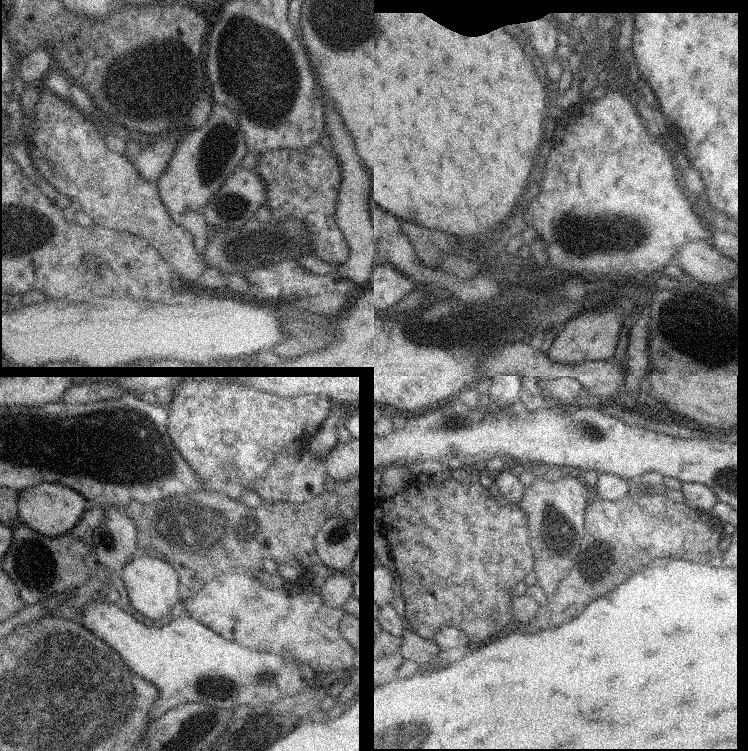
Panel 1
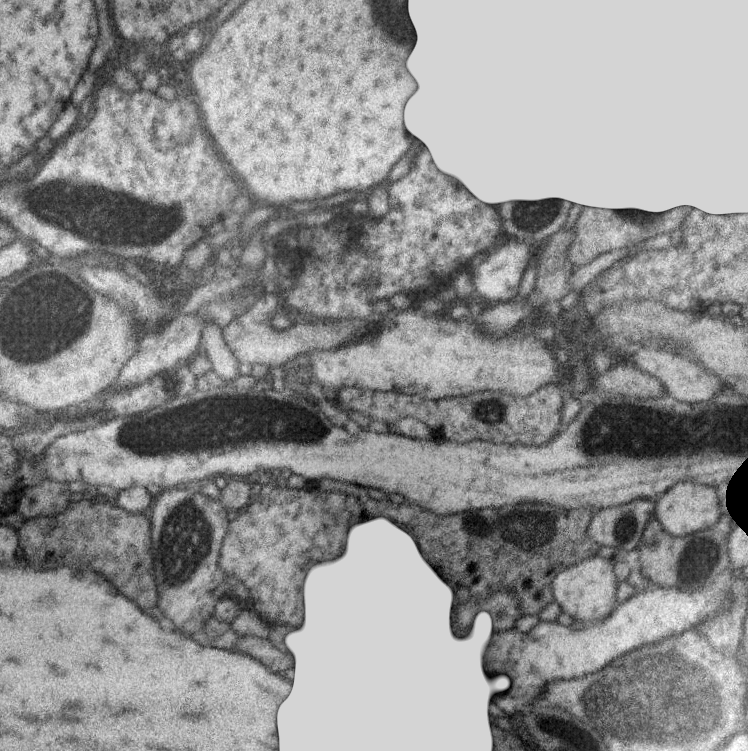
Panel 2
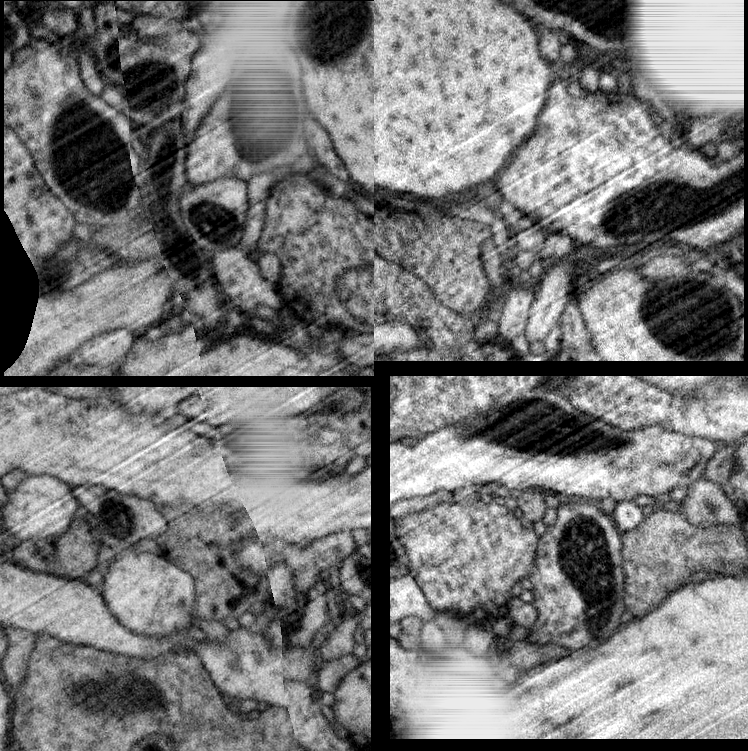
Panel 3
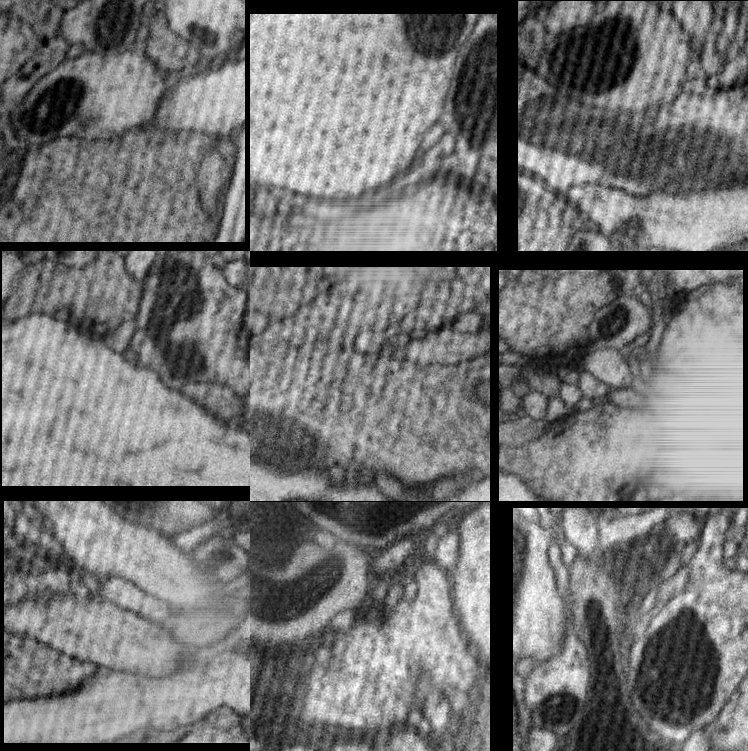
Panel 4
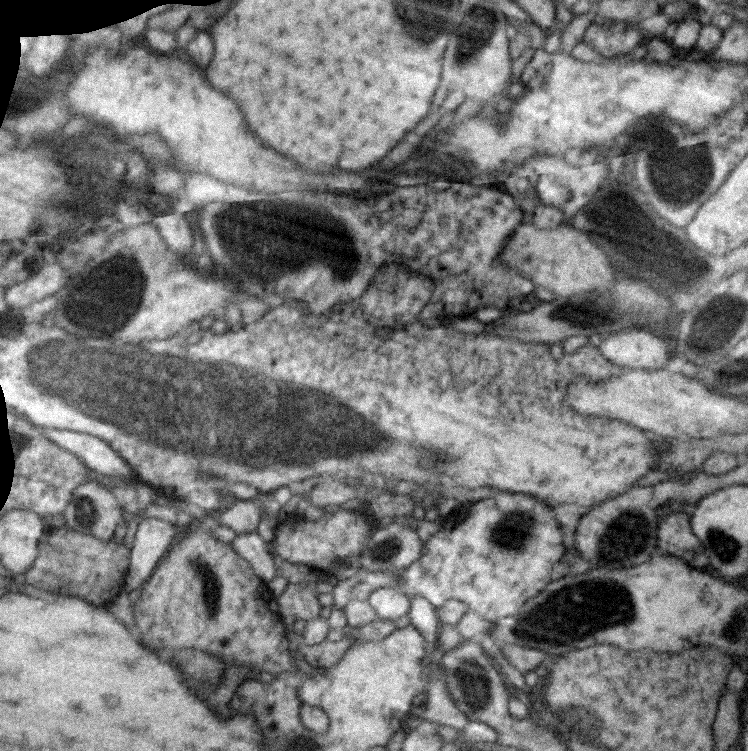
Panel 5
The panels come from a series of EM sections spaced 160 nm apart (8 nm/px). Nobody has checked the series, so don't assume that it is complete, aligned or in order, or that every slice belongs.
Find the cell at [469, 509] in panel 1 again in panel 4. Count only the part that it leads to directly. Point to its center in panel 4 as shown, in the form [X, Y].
[549, 322]

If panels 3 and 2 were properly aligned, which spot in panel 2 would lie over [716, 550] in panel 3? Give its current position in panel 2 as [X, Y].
[51, 546]

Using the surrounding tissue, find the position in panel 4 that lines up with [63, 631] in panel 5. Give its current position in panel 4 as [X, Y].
[49, 368]

